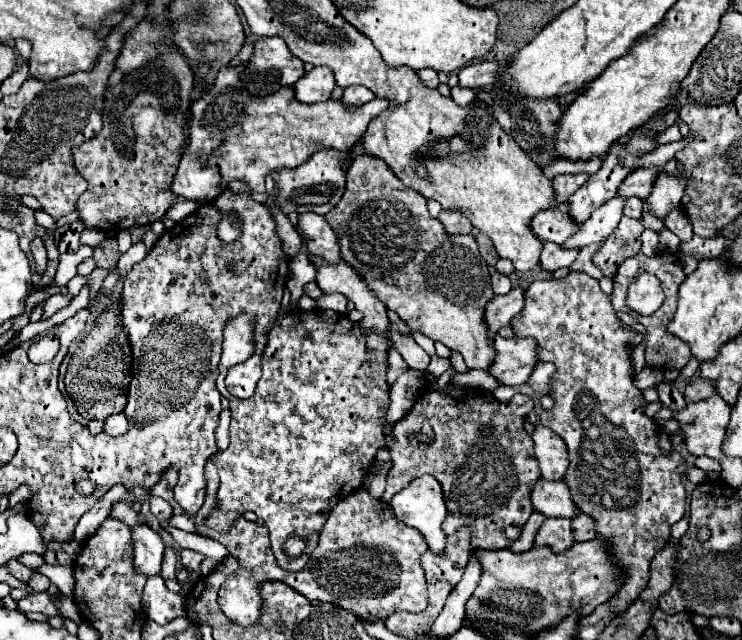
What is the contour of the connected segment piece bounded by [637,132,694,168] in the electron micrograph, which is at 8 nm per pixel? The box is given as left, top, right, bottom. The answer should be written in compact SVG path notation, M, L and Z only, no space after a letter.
M690 132L685 139L658 146L654 152L645 154L641 158L637 164L638 168L647 168L648 166L663 168L664 165L671 160L678 151L686 147L693 138L694 136L692 132Z

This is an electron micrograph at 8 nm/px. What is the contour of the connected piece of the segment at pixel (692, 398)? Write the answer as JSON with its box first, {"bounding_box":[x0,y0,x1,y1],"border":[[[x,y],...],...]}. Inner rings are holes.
{"bounding_box":[684,378,716,402],"border":[[[698,378],[694,382],[690,382],[686,386],[686,392],[684,392],[684,398],[688,402],[700,402],[704,398],[710,398],[712,394],[716,394],[716,388],[714,388],[714,382],[708,380],[708,378]]]}

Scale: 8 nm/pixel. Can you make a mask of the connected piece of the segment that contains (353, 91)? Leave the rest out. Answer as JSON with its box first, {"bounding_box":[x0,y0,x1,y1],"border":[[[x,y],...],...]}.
{"bounding_box":[342,86,376,104],"border":[[[348,86],[344,90],[344,96],[342,96],[342,100],[346,104],[362,104],[362,102],[370,102],[374,98],[376,98],[374,92],[368,90],[366,86]]]}

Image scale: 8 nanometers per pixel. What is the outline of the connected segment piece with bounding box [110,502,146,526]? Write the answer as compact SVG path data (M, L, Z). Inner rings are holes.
M118 502L116 506L112 506L110 516L112 516L112 518L122 520L122 522L124 522L124 524L128 524L128 526L134 526L136 522L146 522L146 518L144 518L142 514L134 512L126 502Z

